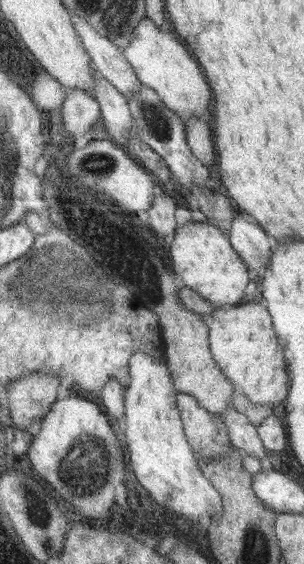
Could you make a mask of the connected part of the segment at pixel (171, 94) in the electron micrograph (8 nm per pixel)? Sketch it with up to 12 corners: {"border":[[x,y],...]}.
{"border":[[150,17],[124,49],[140,81],[186,121],[204,165],[214,87],[174,29]]}

